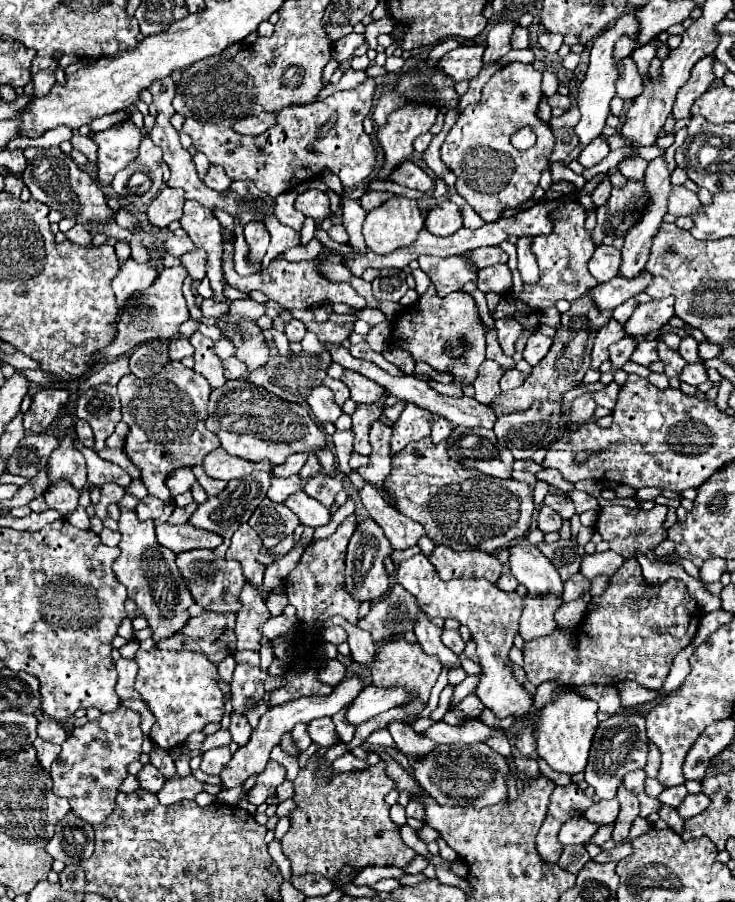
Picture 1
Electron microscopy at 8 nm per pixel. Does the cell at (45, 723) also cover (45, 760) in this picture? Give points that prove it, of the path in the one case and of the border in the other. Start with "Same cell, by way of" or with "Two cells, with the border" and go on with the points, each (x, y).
Two cells, with the border (38, 737), (42, 738), (42, 740), (47, 740), (48, 742), (61, 745)

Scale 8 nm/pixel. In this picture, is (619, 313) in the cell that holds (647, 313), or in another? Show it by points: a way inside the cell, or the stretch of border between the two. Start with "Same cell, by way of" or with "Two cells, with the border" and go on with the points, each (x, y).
Two cells, with the border (623, 325), (626, 324), (626, 322), (630, 319), (630, 316), (632, 316), (634, 310), (639, 306), (639, 303)

